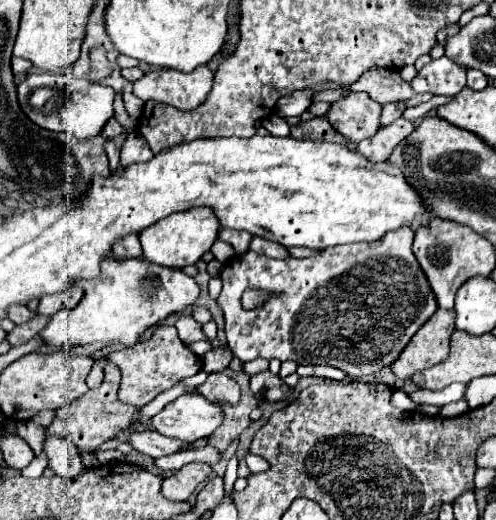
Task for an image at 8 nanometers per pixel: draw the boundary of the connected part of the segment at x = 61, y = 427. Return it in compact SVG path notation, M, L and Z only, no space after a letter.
M106 364L104 368L104 382L100 388L96 390L88 390L84 396L80 396L78 400L70 402L68 406L60 408L54 422L48 426L46 434L48 436L64 436L68 440L72 440L82 456L84 466L96 466L96 458L94 452L100 448L102 442L106 442L108 438L114 438L122 428L128 428L130 424L136 422L138 410L130 408L128 404L118 404L116 392L118 392L118 368L114 364Z

